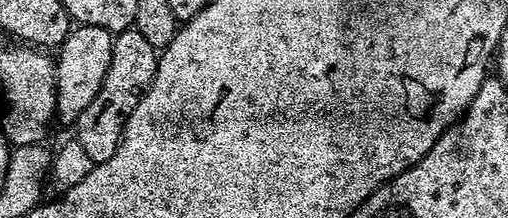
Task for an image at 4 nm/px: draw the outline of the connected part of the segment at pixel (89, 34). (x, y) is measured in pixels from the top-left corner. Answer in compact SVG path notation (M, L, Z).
M77 25L59 46L55 55L57 65L57 114L56 122L76 124L79 113L95 101L103 77L107 77L107 65L111 65L111 49L114 32L93 25Z

